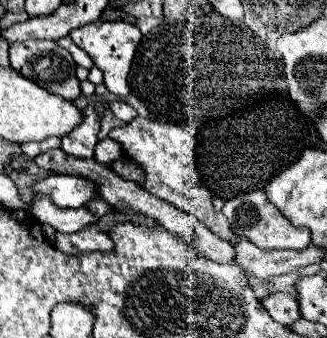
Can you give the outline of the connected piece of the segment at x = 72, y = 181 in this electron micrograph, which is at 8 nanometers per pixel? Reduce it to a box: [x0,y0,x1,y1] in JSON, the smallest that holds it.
[30,174,96,208]

